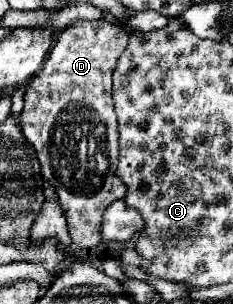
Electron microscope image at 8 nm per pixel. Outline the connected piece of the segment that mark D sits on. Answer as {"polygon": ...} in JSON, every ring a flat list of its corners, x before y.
{"polygon":[[76,22,58,34,56,46,52,48,44,68,28,84,24,96,24,110,20,114,20,128,26,140,34,146,40,160,42,176,54,186,58,200,68,220,68,232,76,248,96,248,100,238,100,222,104,210,124,198,126,186,116,176,118,162,118,130,116,112,112,102,112,72,116,70,120,52,128,44,128,32,112,22]]}

